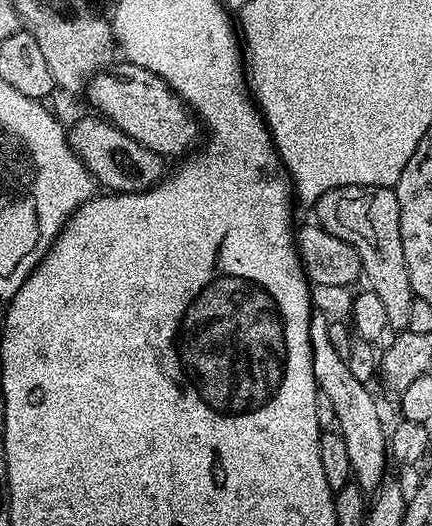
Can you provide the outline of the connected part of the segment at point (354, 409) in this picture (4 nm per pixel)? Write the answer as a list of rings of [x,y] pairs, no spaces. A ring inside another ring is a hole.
[[[310,318],[310,347],[312,349],[312,375],[318,384],[318,391],[328,395],[334,408],[336,432],[344,439],[344,447],[348,451],[348,463],[353,484],[359,485],[364,491],[374,491],[382,484],[388,462],[388,429],[382,426],[382,417],[378,414],[378,405],[369,393],[367,384],[356,379],[352,371],[348,371],[345,356],[332,347],[328,339],[327,318]]]

